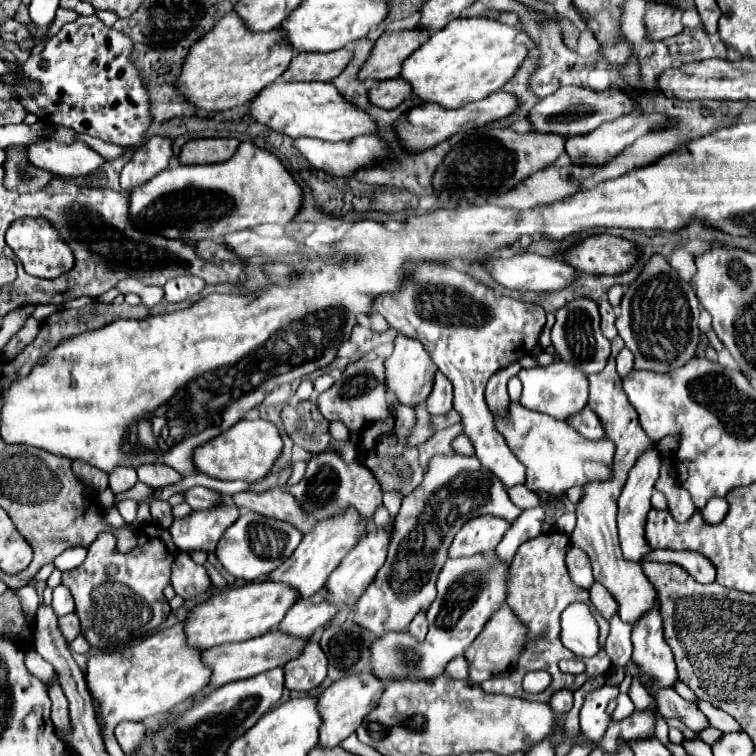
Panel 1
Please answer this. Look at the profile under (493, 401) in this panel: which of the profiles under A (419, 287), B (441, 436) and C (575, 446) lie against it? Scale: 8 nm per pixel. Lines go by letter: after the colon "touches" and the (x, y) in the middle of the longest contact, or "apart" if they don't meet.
A: touches (488, 381)
B: apart
C: touches (508, 413)

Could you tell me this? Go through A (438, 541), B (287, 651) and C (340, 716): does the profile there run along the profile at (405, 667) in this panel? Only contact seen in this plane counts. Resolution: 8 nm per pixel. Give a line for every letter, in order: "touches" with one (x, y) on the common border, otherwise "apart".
A: touches (436, 582)
B: apart
C: touches (375, 676)

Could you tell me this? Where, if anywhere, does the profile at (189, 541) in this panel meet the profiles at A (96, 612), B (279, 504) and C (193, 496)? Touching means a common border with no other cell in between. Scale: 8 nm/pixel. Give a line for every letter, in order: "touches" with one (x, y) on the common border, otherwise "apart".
A: touches (172, 539)
B: touches (235, 505)
C: touches (210, 508)

